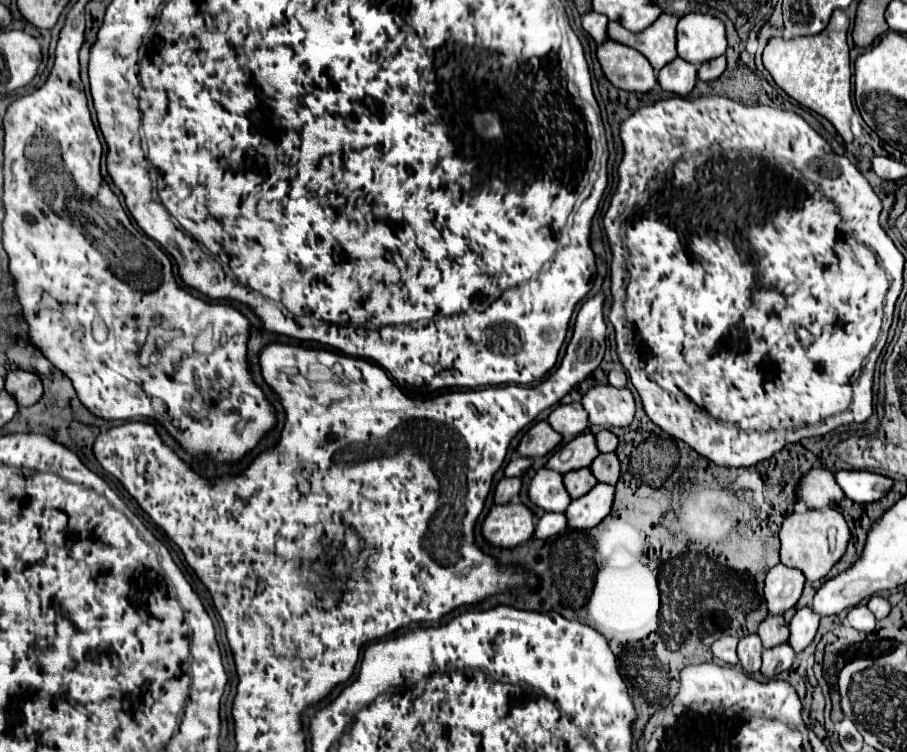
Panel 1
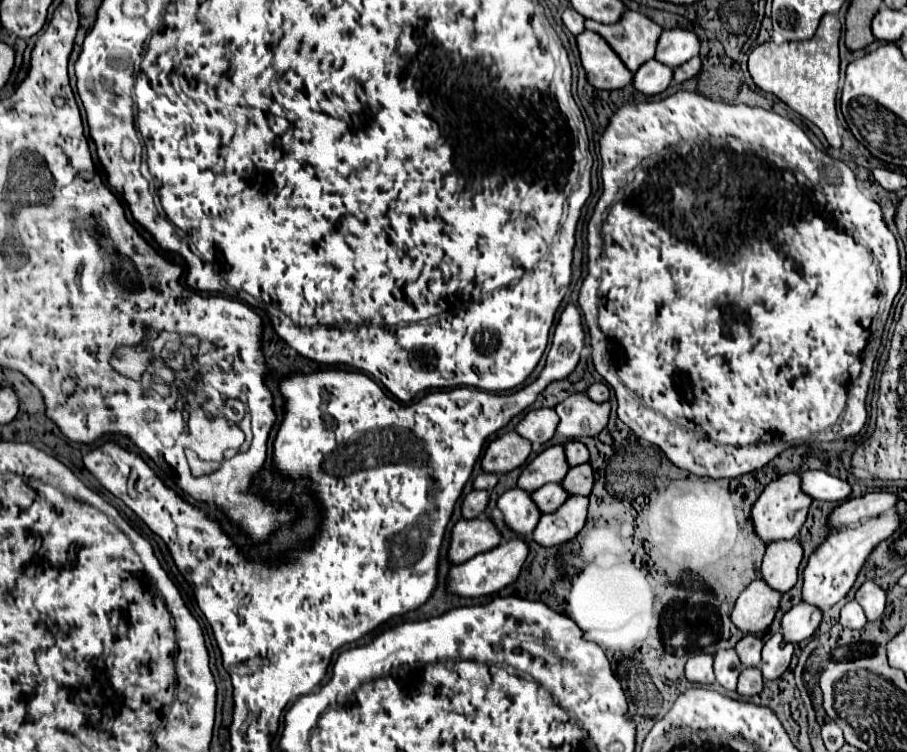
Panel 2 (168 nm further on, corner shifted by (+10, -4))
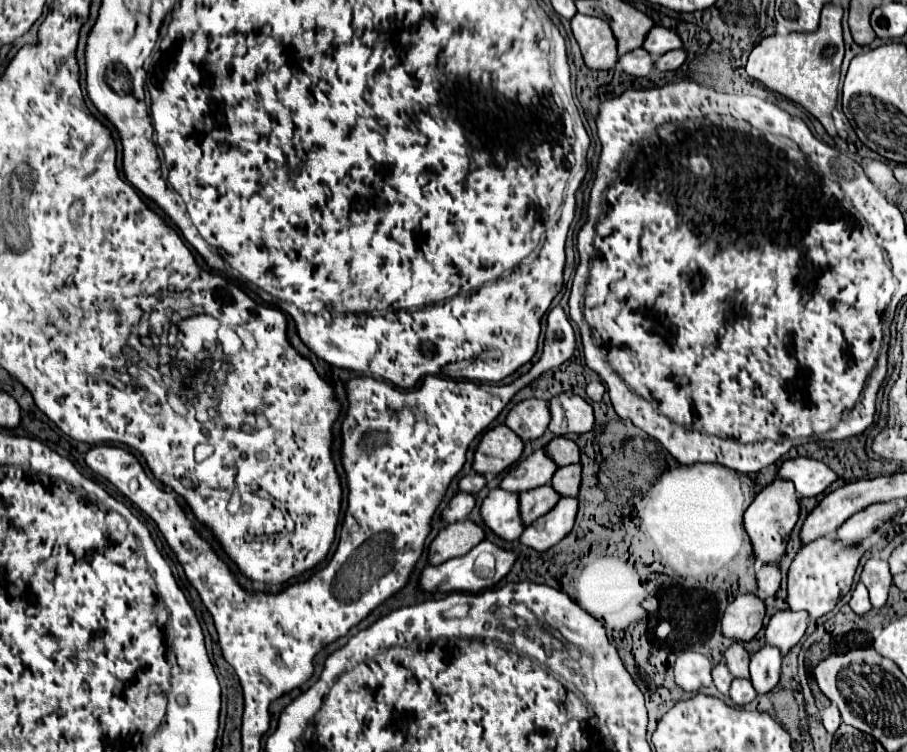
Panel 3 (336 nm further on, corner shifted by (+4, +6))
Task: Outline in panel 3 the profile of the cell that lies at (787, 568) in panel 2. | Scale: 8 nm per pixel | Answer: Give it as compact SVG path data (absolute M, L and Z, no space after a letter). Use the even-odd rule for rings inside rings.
M765 563L757 569L757 585L761 595L775 595L781 583L779 563Z

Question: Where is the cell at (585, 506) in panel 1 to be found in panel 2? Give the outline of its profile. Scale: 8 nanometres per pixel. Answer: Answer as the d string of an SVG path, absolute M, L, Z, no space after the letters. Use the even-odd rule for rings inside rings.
M569 497L555 513L541 515L531 539L541 547L555 547L571 541L585 525L587 497Z

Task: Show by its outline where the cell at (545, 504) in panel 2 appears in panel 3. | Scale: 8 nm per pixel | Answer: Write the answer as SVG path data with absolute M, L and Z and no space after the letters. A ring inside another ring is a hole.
M551 485L537 487L535 491L523 491L519 495L519 505L521 505L521 517L525 525L531 525L537 517L551 511L559 499L561 499L559 493L555 493Z

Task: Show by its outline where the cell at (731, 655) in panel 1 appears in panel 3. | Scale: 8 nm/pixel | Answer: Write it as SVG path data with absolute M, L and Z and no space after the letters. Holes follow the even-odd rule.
M685 651L683 655L677 657L675 681L685 691L691 691L691 693L699 691L713 683L711 669L713 669L713 663L709 657L695 651Z

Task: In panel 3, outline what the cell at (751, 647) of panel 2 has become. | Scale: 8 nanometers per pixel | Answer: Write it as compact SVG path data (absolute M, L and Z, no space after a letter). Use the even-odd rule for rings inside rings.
M733 643L727 651L725 651L725 661L727 661L727 667L731 671L733 677L749 677L749 651L743 647L743 643Z

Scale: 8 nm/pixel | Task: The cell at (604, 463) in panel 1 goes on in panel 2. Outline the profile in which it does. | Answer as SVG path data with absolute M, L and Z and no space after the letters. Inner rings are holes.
M589 463L577 465L573 469L567 471L565 479L561 481L561 487L569 493L569 495L589 495L593 489L593 471Z

